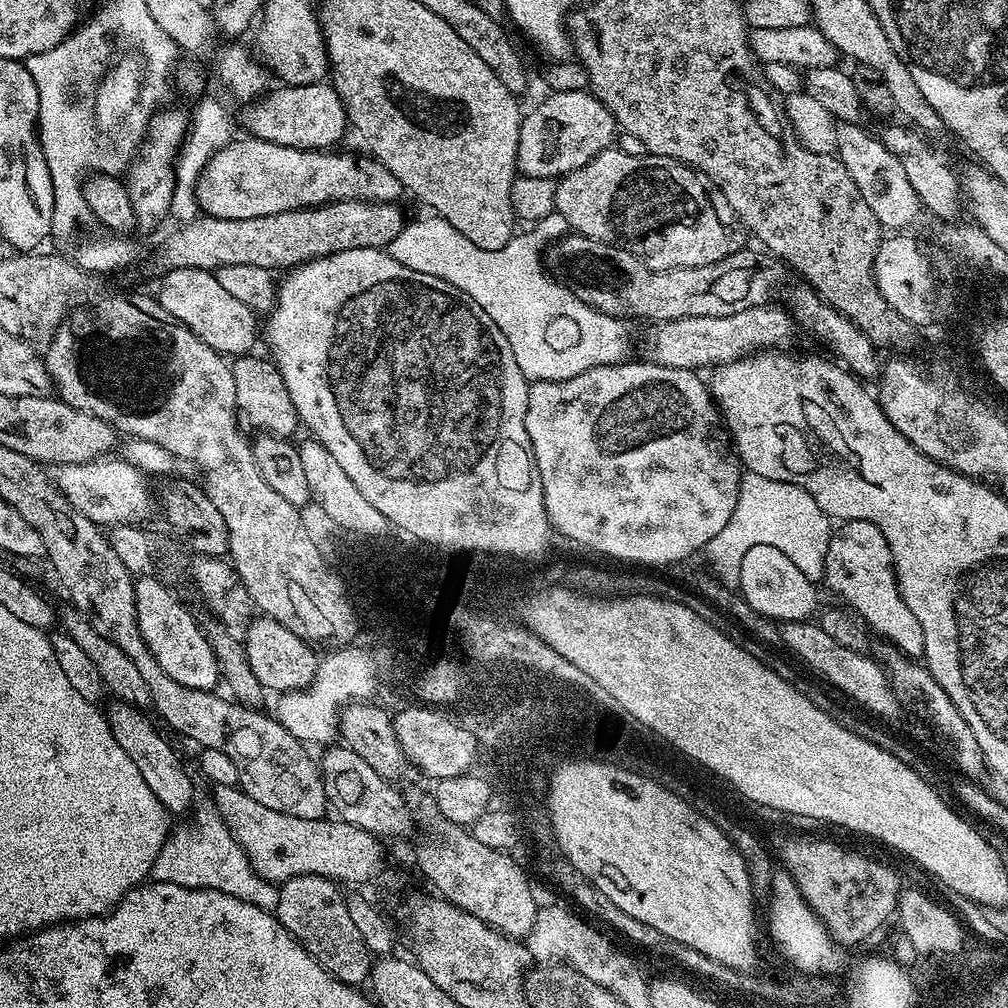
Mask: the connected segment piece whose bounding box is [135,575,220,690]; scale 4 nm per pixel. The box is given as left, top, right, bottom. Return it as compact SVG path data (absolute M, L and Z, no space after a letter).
M155 575L141 576L136 585L136 617L140 637L150 646L150 654L158 658L158 666L182 682L182 686L191 688L215 689L220 680L220 663L216 660L214 650L204 637L203 627L188 613L188 608L163 584L163 579Z

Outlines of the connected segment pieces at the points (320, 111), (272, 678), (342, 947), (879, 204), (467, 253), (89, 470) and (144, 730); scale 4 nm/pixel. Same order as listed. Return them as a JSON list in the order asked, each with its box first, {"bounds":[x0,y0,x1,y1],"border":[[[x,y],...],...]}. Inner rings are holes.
[{"bounds":[244,82,348,151],"border":[[[321,82],[294,87],[285,85],[281,92],[271,91],[267,98],[252,102],[244,108],[244,128],[254,140],[270,141],[274,145],[292,149],[323,151],[336,146],[336,142],[348,130],[347,116],[340,95],[331,83]]]},{"bounds":[242,615,321,693],"border":[[[265,615],[253,619],[246,631],[248,633],[242,636],[242,643],[244,652],[248,655],[250,670],[254,670],[254,678],[258,678],[258,682],[269,693],[297,692],[309,688],[316,681],[321,657],[316,656],[317,649],[307,640],[298,638],[298,634],[286,630],[286,626]]]},{"bounds":[274,876,374,986],"border":[[[295,876],[279,885],[274,915],[280,925],[300,943],[338,982],[360,986],[371,977],[374,957],[346,910],[345,893],[326,876]]]},{"bounds":[836,123,923,232],"border":[[[837,123],[836,125],[836,154],[840,157],[846,170],[858,186],[859,193],[874,211],[881,227],[892,232],[902,232],[910,227],[923,211],[923,204],[914,191],[914,186],[903,169],[897,155],[891,154],[881,139],[868,134],[863,125],[854,123]]]},{"bounds":[386,210,628,382],"border":[[[553,210],[544,220],[539,221],[535,225],[533,232],[521,231],[519,234],[513,235],[512,241],[508,243],[502,250],[482,250],[478,246],[474,246],[474,242],[470,242],[470,238],[466,238],[462,234],[458,234],[458,230],[454,230],[454,226],[450,226],[450,222],[446,222],[443,216],[428,214],[425,220],[416,220],[405,225],[399,240],[390,242],[386,251],[392,255],[398,262],[402,262],[402,266],[410,266],[410,270],[418,270],[418,274],[434,274],[434,278],[442,278],[442,282],[450,282],[450,286],[454,286],[458,290],[462,290],[462,294],[466,294],[475,304],[482,306],[482,310],[486,314],[490,314],[490,318],[494,318],[494,326],[498,326],[498,330],[502,330],[502,334],[506,334],[506,342],[510,342],[510,350],[514,350],[514,362],[518,362],[518,366],[522,370],[522,374],[530,382],[538,380],[565,380],[566,378],[574,378],[578,374],[582,374],[591,368],[597,368],[603,364],[618,364],[625,359],[624,356],[628,352],[628,328],[623,319],[607,316],[601,312],[595,312],[590,306],[586,306],[578,298],[574,298],[574,294],[570,294],[570,290],[564,287],[559,280],[553,278],[546,271],[545,265],[542,263],[542,253],[549,247],[550,242],[555,242],[569,231],[566,218],[562,218],[562,214]]]},{"bounds":[50,458,154,526],"border":[[[101,458],[85,464],[53,464],[50,468],[52,481],[68,499],[70,506],[86,518],[101,526],[118,524],[143,525],[144,519],[154,512],[154,492],[148,489],[149,477],[123,458]]]},{"bounds":[106,702,192,814],"border":[[[112,702],[112,705],[106,708],[106,715],[110,730],[114,734],[114,742],[118,742],[118,746],[126,750],[126,758],[130,758],[130,762],[138,766],[138,774],[142,774],[146,786],[154,790],[154,798],[162,802],[162,806],[169,814],[184,812],[188,807],[191,809],[192,780],[188,777],[179,754],[172,749],[171,742],[156,729],[157,721],[145,709],[119,702]]]}]

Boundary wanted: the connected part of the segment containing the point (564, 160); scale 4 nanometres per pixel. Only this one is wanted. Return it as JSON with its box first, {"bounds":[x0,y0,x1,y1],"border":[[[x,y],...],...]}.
{"bounds":[516,91,618,180],"border":[[[553,91],[532,113],[523,117],[518,138],[516,167],[519,175],[551,180],[570,174],[590,158],[602,154],[602,150],[613,147],[618,136],[616,120],[598,102],[591,91]]]}

